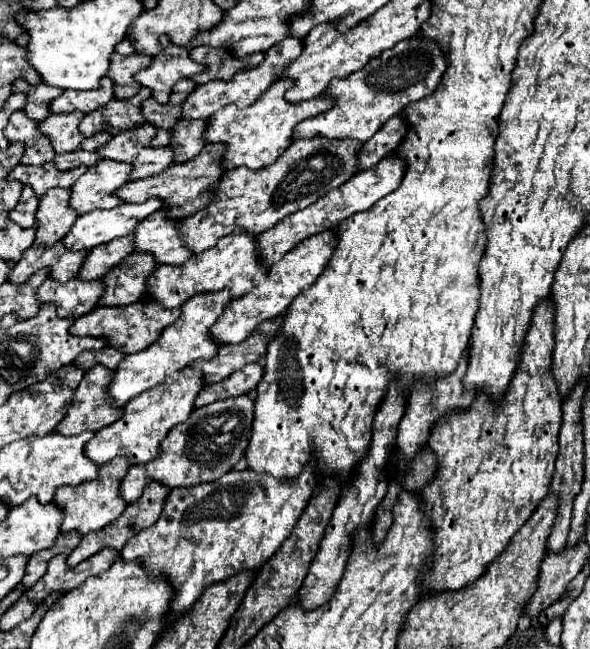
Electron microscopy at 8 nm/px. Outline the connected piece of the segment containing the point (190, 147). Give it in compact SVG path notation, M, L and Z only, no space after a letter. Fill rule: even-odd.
M179 120L173 128L171 146L175 150L175 162L187 162L207 146L205 132L207 120Z

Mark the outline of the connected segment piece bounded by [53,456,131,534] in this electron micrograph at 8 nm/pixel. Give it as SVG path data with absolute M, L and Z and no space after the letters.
M117 456L117 460L111 460L109 464L101 466L97 480L89 480L85 484L77 484L77 486L61 486L61 488L57 488L57 494L55 494L53 502L59 508L63 508L63 512L65 512L61 532L71 532L71 530L79 530L81 534L97 532L105 524L109 524L117 516L121 516L121 512L123 512L123 508L127 504L121 498L121 488L119 486L121 486L121 480L125 478L125 472L129 468L131 468L129 460L121 460L121 456Z

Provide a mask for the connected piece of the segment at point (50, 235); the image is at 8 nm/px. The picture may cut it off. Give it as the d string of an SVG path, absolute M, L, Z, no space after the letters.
M53 188L41 196L37 212L37 244L55 244L65 238L77 220L77 212L69 208L69 188Z

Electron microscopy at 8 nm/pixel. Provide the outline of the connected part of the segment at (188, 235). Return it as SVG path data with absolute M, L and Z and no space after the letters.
M313 136L309 140L295 140L277 162L267 168L249 170L241 166L227 170L217 186L215 200L207 208L181 220L181 238L195 254L199 254L213 248L219 238L231 234L233 224L245 226L255 236L261 234L357 174L357 152L361 152L361 148L363 144L359 140L329 140Z

